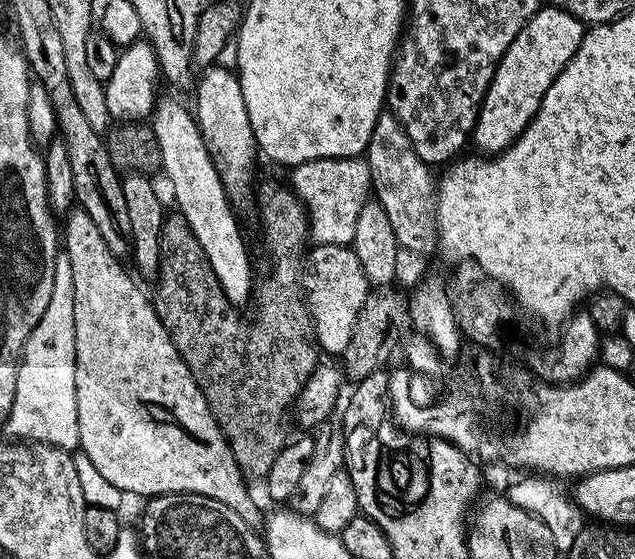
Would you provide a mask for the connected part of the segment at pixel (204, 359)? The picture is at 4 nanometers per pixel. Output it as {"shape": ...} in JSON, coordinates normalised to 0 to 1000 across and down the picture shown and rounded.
{"shape":[[[279,377],[265,379],[257,392],[249,503],[250,512],[241,522],[247,564],[272,621],[279,621],[285,642],[298,657],[310,692],[317,692],[332,739],[367,807],[367,821],[373,821],[373,835],[391,857],[419,855],[424,835],[430,835],[430,821],[436,821],[455,787],[446,751],[455,746],[474,692],[490,676],[499,651],[490,562],[483,558],[476,530],[446,510],[420,510],[408,531],[402,569],[387,574],[376,562],[381,558],[348,521],[348,506],[335,478],[329,478],[329,463],[323,449],[317,449],[317,435],[310,435],[298,399]]]}

